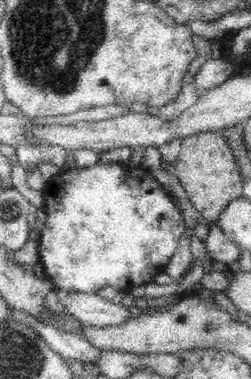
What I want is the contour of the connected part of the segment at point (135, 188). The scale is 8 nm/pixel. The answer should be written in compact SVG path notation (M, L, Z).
M97 162L94 166L88 168L78 168L77 166L69 168L65 171L59 171L51 179L46 180L44 190L42 191L44 202L43 210L47 217L44 227L41 230L41 236L38 239L39 261L43 265L46 280L49 280L53 286L65 292L80 292L99 294L105 287L115 287L121 291L130 291L132 288L146 285L154 281L154 278L165 272L166 264L174 255L180 238L185 236L185 220L181 214L181 210L173 201L173 196L169 191L165 190L161 184L147 169L131 164L104 164Z

